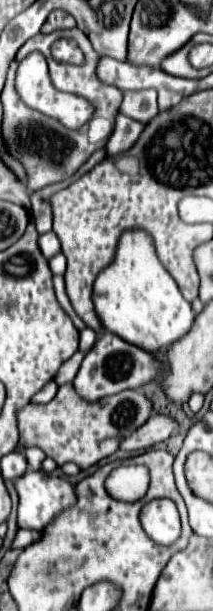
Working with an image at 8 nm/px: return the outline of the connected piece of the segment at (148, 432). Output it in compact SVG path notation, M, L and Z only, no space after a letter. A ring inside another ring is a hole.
M151 414L151 418L137 428L129 438L121 440L119 448L121 450L143 450L143 448L151 448L153 444L159 444L163 440L167 440L171 434L175 434L179 430L179 426L175 424L175 420L171 420L169 416L161 416L161 414Z

